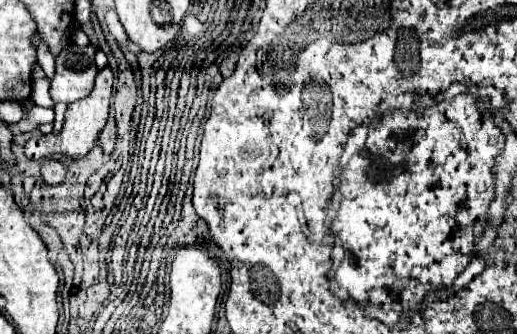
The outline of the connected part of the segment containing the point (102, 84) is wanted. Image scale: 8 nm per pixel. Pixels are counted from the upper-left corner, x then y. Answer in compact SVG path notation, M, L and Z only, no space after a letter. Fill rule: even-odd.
M109 67L101 69L97 79L95 79L95 87L93 91L67 107L67 113L65 113L65 125L61 129L59 135L45 135L45 137L33 137L25 143L25 155L29 159L47 159L47 157L53 157L53 155L61 155L61 157L67 157L67 159L79 159L83 155L87 155L91 151L91 147L95 145L99 133L103 131L105 123L107 123L107 117L109 117L109 101L111 101L111 83L113 83L113 73Z

